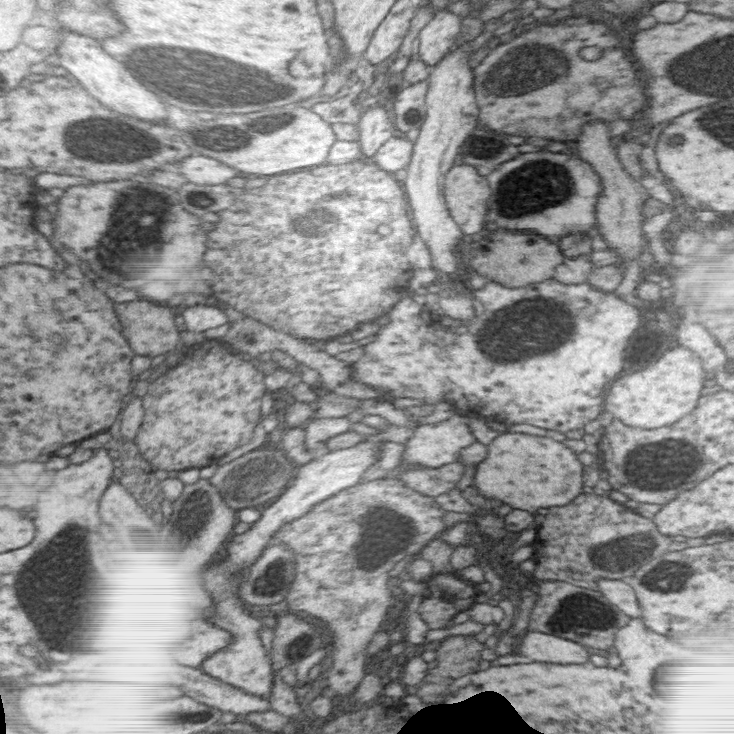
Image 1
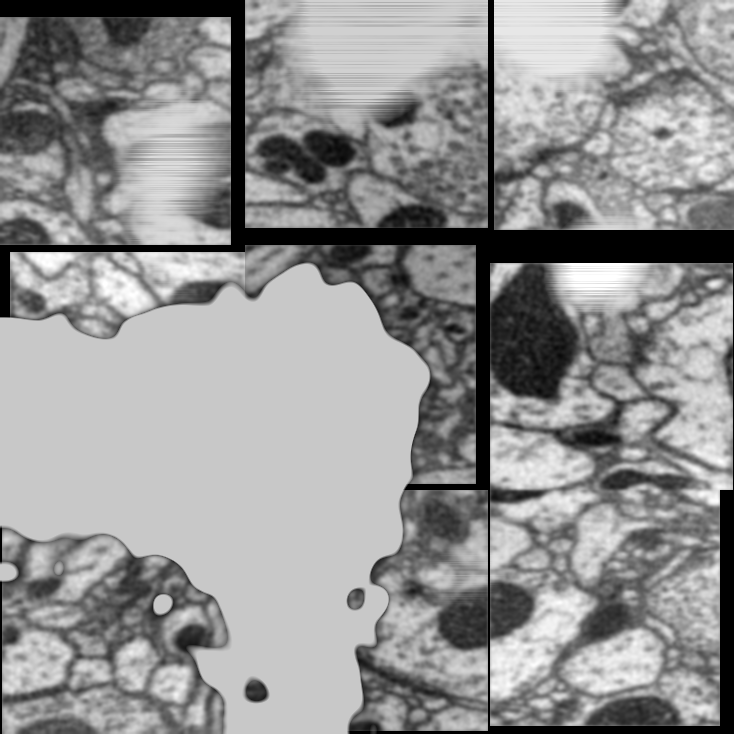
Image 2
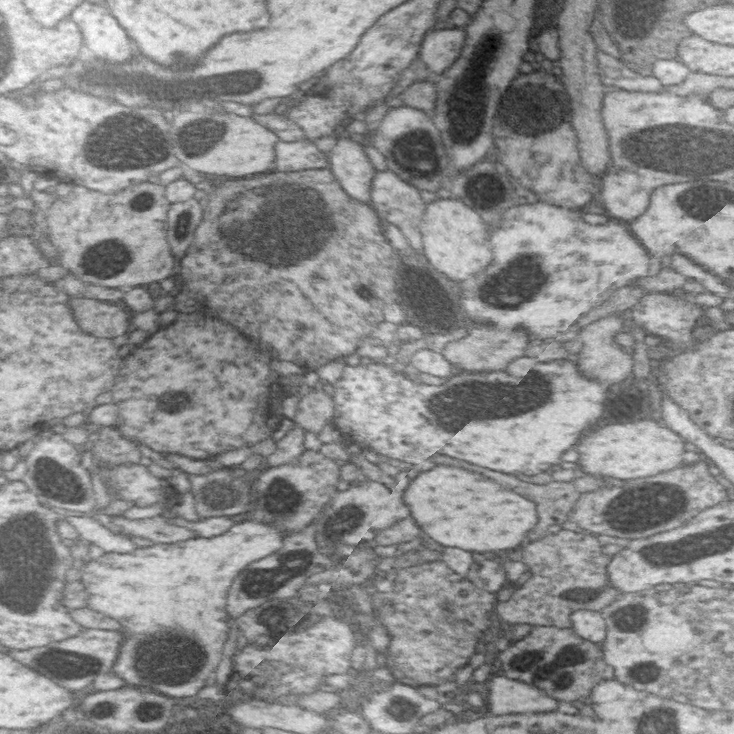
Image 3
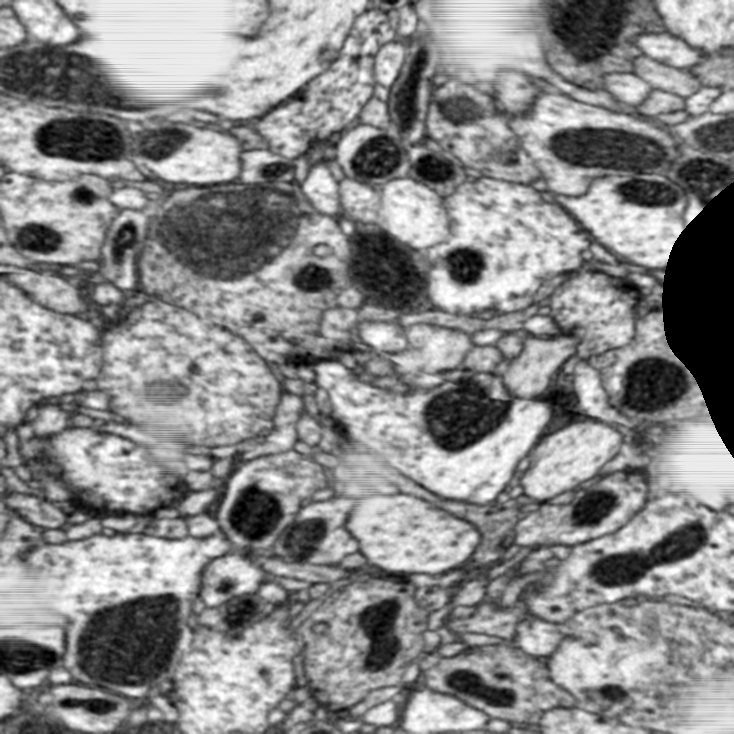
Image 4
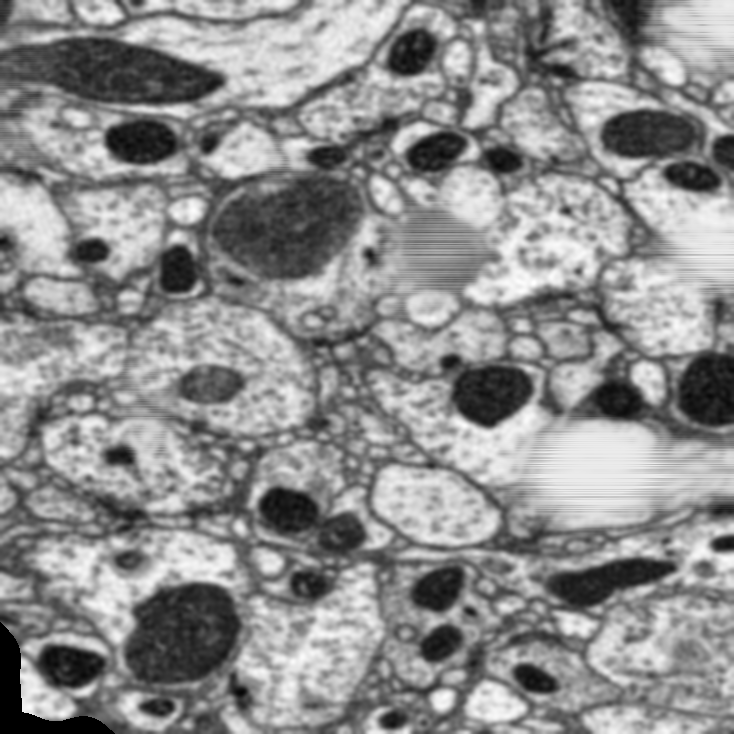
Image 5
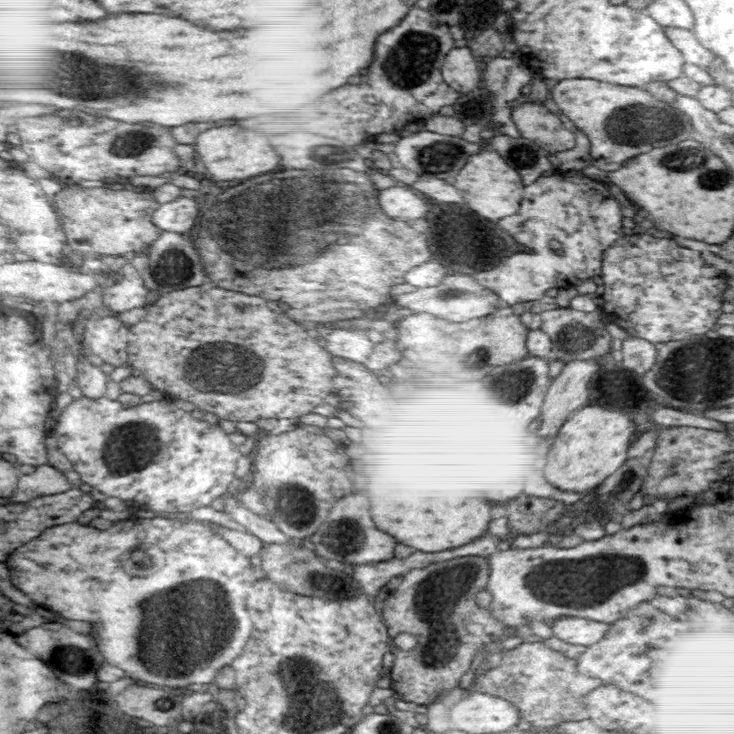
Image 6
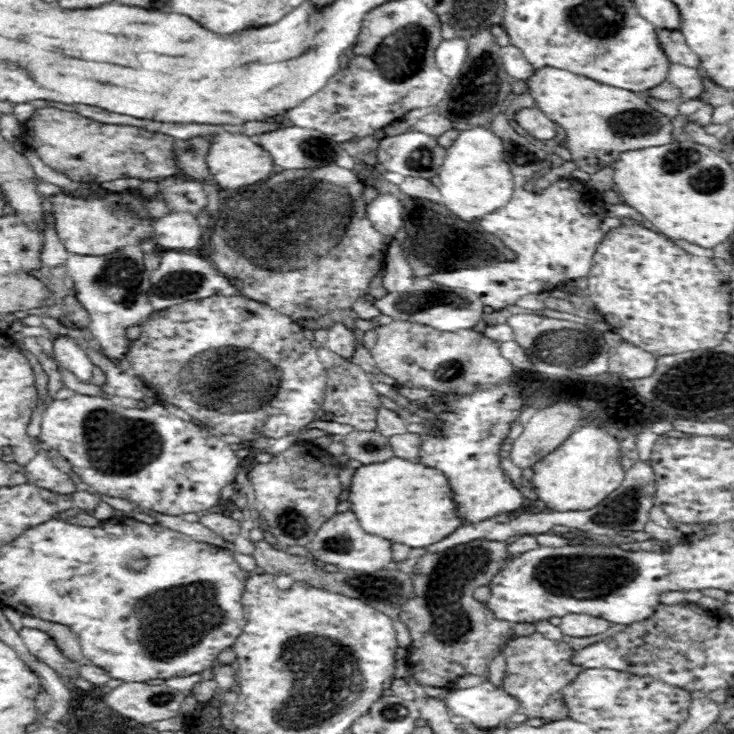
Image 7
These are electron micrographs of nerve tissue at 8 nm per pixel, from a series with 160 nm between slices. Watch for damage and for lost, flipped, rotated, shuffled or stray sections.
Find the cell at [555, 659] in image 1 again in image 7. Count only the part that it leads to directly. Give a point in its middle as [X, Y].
[487, 707]

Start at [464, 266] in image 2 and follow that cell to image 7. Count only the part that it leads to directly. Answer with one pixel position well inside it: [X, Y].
[412, 505]

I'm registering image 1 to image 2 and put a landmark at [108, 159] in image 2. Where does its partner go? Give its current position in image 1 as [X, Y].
[622, 81]

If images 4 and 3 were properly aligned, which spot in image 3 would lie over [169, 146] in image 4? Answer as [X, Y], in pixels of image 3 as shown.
[202, 142]

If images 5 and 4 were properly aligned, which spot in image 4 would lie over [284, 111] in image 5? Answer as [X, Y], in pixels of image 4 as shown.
[239, 125]

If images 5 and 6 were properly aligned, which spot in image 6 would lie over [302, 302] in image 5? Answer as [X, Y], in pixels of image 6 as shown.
[297, 293]

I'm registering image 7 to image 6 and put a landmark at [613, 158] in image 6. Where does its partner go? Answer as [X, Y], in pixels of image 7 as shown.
[608, 162]

